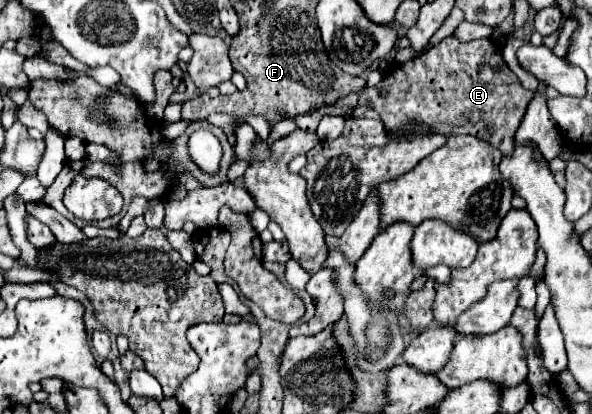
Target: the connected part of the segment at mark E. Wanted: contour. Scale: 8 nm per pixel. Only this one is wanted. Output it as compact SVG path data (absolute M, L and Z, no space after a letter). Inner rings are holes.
M446 36L438 46L430 48L426 54L420 54L418 58L400 64L400 66L392 66L382 82L374 88L364 88L364 92L358 94L348 94L344 98L340 98L334 106L326 106L320 110L314 110L310 114L304 116L296 116L296 124L300 130L306 132L314 132L320 118L324 114L334 114L334 116L346 116L348 108L356 108L356 106L368 106L372 110L376 110L386 126L386 130L396 130L402 128L402 134L412 134L412 130L416 126L432 126L432 134L472 134L478 136L480 140L490 142L492 146L496 146L502 154L512 154L514 148L514 134L518 130L518 126L522 124L524 112L528 102L532 100L534 92L526 90L516 76L512 74L512 70L506 66L504 58L502 58L502 50L498 48L498 44L492 38L482 38L482 40L472 40L472 42L458 42L454 36Z

